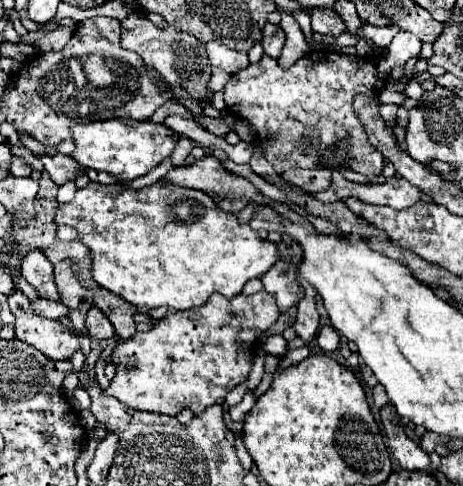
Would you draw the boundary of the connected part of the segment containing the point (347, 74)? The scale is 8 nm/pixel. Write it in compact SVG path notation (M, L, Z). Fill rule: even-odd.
M399 31L391 41L385 57L371 55L349 59L341 53L321 49L311 51L293 67L283 69L275 59L263 55L259 63L231 75L229 83L225 85L225 103L233 115L247 119L255 127L259 149L273 165L277 175L283 175L293 167L323 167L319 165L323 151L345 139L349 141L349 153L345 157L347 169L365 177L381 175L383 155L369 143L367 133L353 111L353 97L363 93L369 99L379 99L379 93L389 81L391 71L395 67L403 67L411 57L417 57L419 53L421 41L417 41L413 33Z

